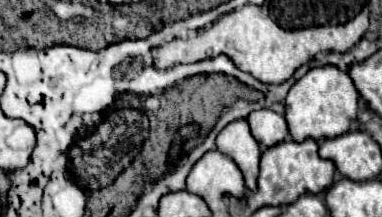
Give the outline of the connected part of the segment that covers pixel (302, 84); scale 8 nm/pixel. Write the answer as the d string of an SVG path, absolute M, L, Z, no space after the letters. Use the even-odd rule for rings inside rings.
M334 65L310 69L286 97L286 121L288 133L294 141L304 141L306 137L314 141L334 139L344 135L358 113L358 89L354 87L348 73L340 71Z

